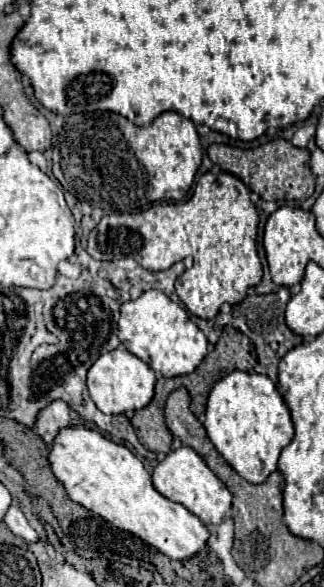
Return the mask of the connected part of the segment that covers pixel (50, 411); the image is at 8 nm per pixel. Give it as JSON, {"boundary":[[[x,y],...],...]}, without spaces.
{"boundary":[[[61,400],[49,404],[49,408],[41,410],[41,416],[37,418],[35,432],[45,440],[47,446],[53,446],[53,440],[63,428],[71,428],[73,420],[69,416],[69,406]]]}

